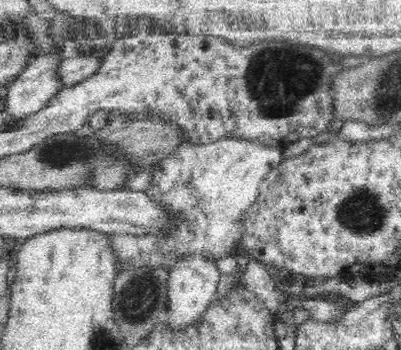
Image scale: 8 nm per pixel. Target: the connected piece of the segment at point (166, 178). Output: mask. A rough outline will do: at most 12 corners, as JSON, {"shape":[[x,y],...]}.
{"shape":[[183,144],[145,191],[186,222],[110,235],[119,264],[235,256],[240,220],[284,150]]}

